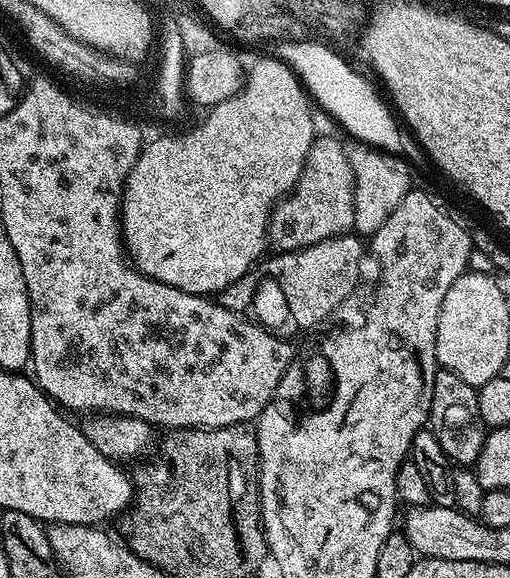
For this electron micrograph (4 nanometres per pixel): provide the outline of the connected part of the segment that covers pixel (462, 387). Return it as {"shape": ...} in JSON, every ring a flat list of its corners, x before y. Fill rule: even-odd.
{"shape":[[437,370,432,386,432,400,427,426,438,437,438,445,448,454,453,464,461,468,471,468,478,461,478,453,482,453,486,428,478,413,479,390,471,387,458,373]]}

